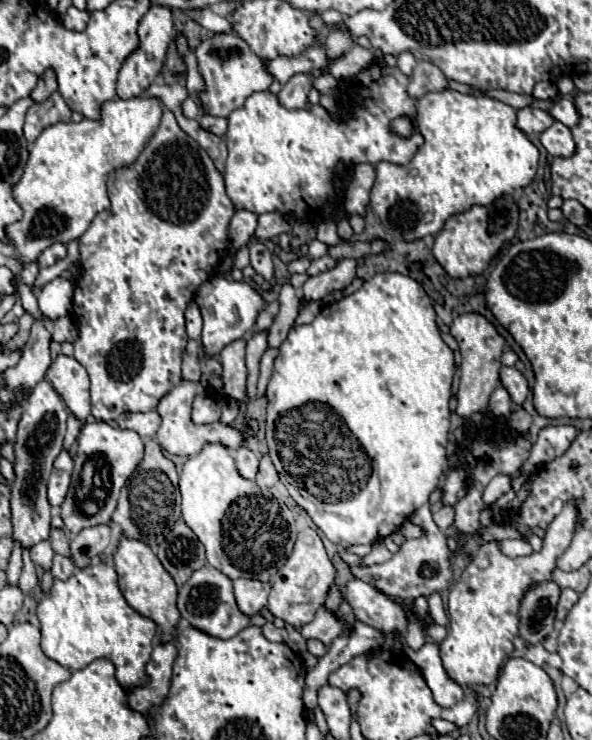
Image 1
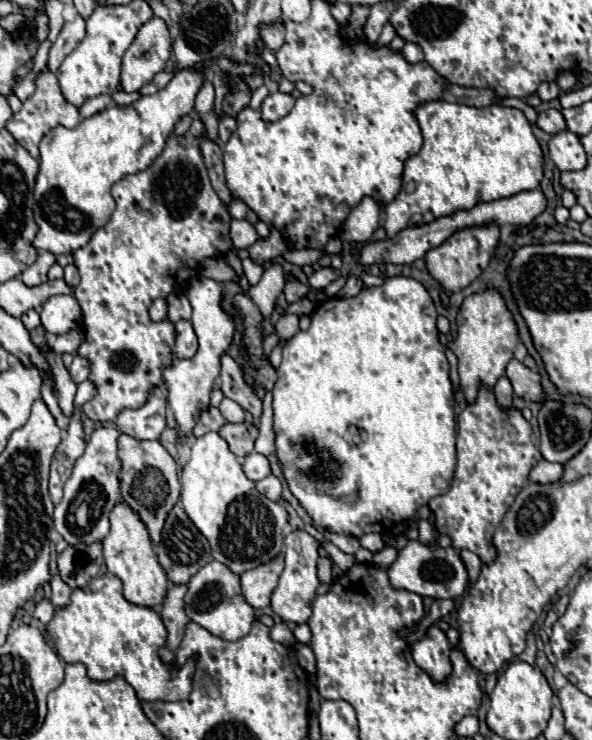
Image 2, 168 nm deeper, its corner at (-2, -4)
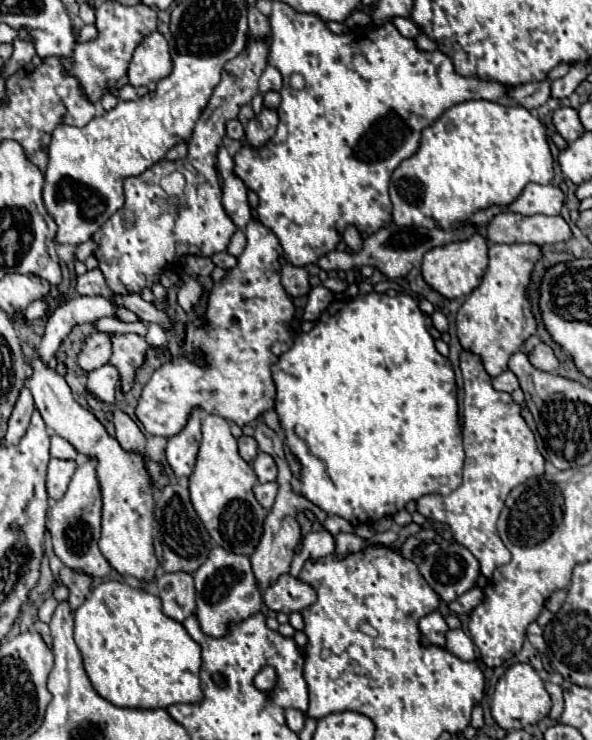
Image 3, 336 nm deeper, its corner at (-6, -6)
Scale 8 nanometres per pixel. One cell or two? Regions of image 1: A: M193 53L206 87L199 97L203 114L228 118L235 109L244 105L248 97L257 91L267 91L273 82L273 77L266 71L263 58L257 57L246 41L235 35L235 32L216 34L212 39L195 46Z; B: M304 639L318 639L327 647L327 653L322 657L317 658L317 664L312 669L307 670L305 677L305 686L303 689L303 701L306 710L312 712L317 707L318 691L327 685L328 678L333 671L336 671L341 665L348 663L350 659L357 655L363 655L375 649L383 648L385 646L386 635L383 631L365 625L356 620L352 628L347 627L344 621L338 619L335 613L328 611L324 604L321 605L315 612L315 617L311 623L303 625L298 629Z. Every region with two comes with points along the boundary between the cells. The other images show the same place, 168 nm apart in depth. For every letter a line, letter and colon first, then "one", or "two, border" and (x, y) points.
A: one
B: two, border (352, 628), (348, 635), (337, 637), (327, 648)

